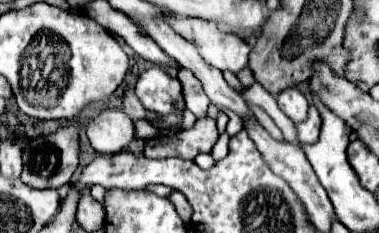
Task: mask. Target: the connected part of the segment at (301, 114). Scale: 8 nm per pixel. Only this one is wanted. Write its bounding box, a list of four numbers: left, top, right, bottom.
[277,88,309,122]

